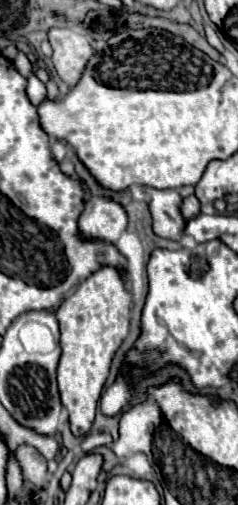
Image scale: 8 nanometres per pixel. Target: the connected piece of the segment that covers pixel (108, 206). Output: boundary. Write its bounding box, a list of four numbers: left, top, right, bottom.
[78,198,126,244]

